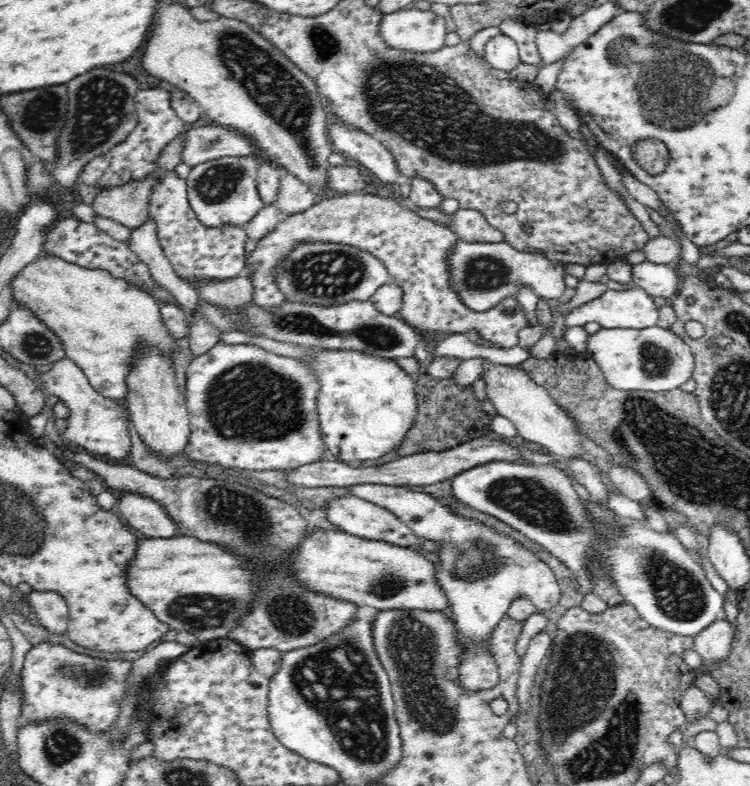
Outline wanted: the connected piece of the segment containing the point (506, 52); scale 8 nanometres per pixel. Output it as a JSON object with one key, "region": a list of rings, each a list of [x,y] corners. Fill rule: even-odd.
{"region":[[[504,34],[494,36],[486,43],[485,60],[500,70],[516,68],[521,61],[517,42]]]}

